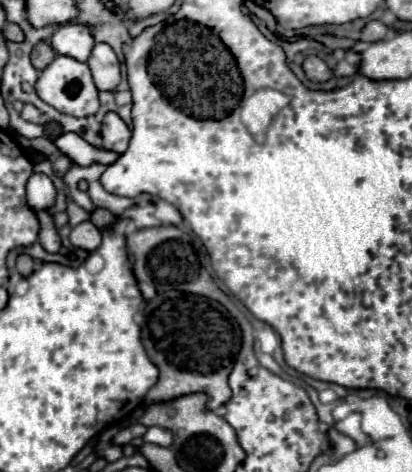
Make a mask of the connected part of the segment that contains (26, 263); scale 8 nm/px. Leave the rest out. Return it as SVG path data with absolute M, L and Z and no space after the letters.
M26 253L18 255L18 259L16 259L16 269L18 269L22 275L30 275L32 269L34 269L34 259L32 259L30 255L26 255Z

